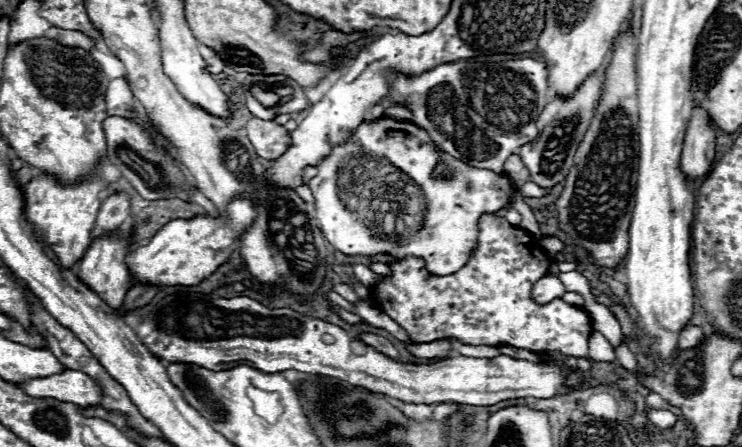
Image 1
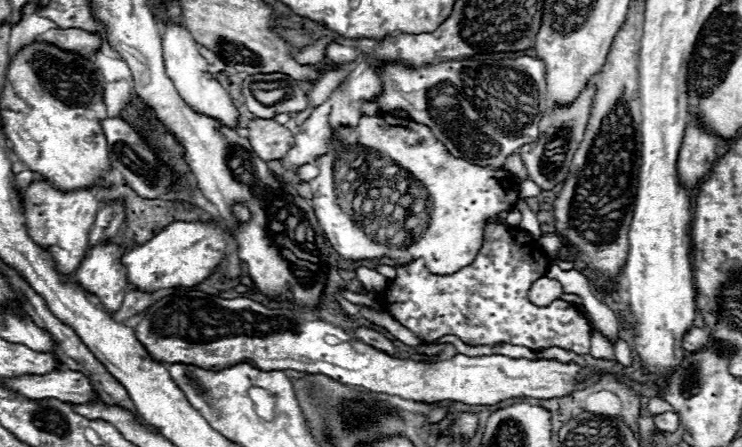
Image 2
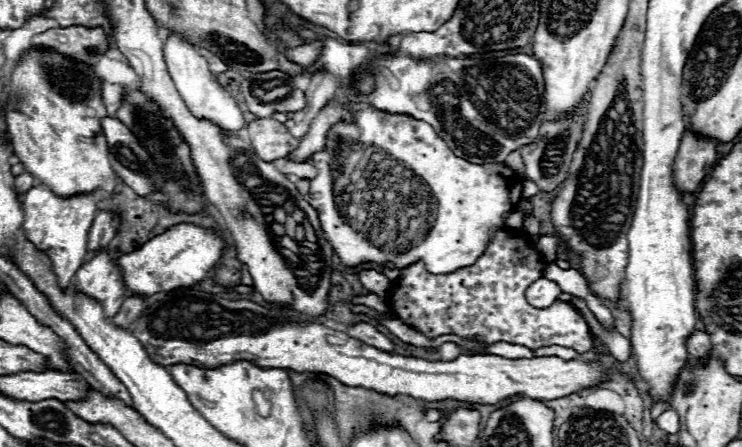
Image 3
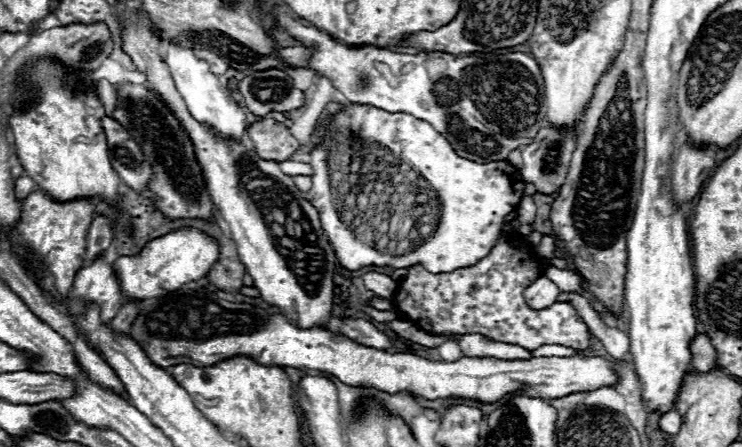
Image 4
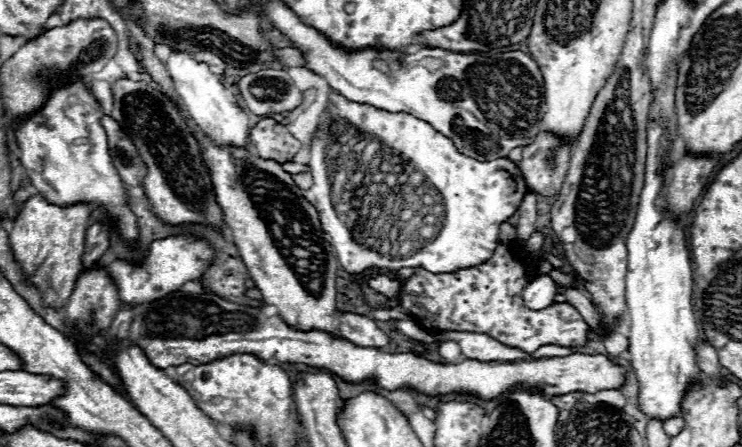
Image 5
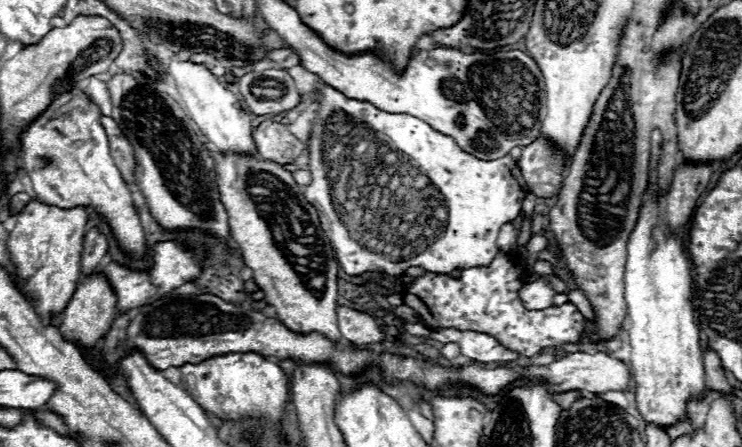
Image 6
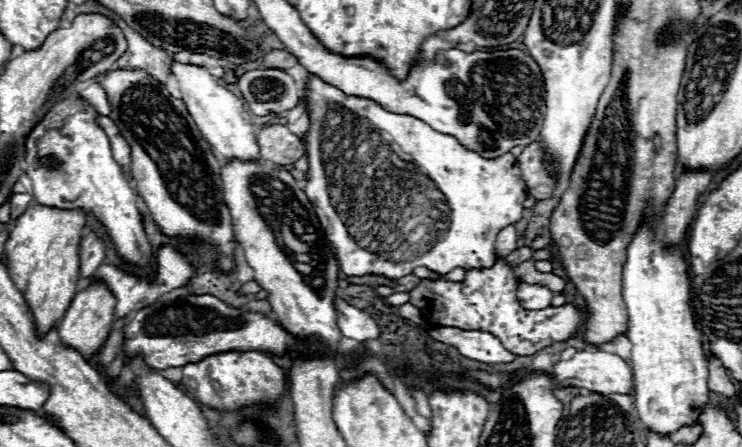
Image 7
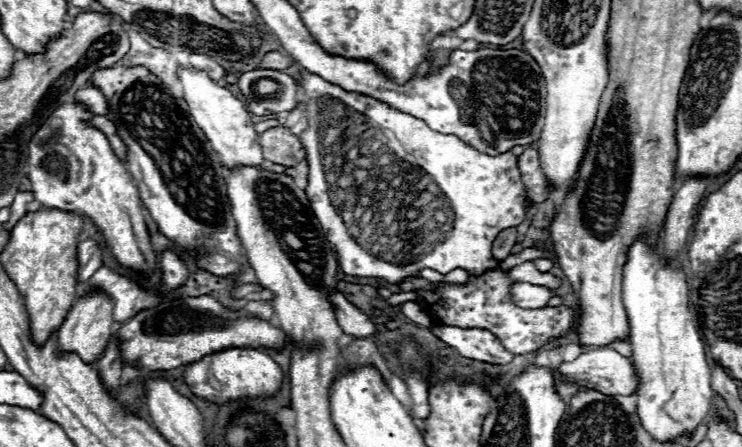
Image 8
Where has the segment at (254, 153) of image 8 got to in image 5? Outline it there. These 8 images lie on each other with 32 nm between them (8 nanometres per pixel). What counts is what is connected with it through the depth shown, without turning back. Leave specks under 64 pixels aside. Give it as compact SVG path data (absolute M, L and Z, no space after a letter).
M172 50L168 56L168 72L174 80L174 86L188 110L188 114L196 120L198 126L216 142L216 144L234 144L234 146L244 146L248 138L248 114L238 106L234 94L226 90L218 76L208 70L208 64L196 62L188 52L182 50Z

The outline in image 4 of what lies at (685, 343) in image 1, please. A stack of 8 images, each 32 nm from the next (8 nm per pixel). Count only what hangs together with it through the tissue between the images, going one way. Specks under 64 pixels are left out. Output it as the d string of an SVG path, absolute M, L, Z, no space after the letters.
M696 334L694 342L690 342L690 352L694 354L694 366L700 368L700 370L710 370L714 360L716 360L716 354L714 354L714 348L710 344L710 338L706 334Z

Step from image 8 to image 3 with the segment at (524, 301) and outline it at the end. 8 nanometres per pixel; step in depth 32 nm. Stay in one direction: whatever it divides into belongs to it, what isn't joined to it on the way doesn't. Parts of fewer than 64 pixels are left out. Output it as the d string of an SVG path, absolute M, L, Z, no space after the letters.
M542 276L526 290L526 300L536 308L546 308L552 302L556 302L560 294L562 294L560 286L554 280L548 280Z

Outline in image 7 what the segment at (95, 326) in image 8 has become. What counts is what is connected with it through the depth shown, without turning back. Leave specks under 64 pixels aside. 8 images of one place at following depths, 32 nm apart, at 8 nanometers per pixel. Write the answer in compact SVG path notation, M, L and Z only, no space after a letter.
M90 280L88 286L84 286L80 292L76 292L64 318L58 324L58 334L60 334L62 342L76 348L88 360L100 348L100 344L104 344L108 332L112 330L114 304L116 304L116 298L110 294L106 284L98 282L98 280Z

